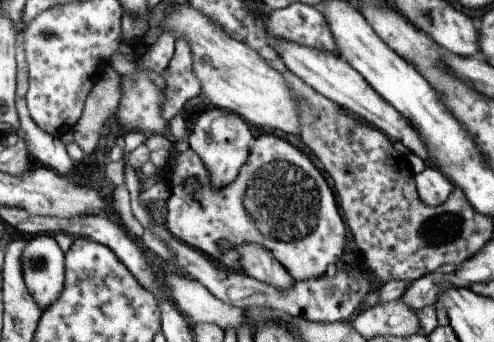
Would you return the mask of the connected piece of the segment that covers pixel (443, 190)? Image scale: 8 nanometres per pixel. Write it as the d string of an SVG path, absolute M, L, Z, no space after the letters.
M427 165L413 178L414 188L423 204L437 207L443 204L452 192L452 184L435 167Z

